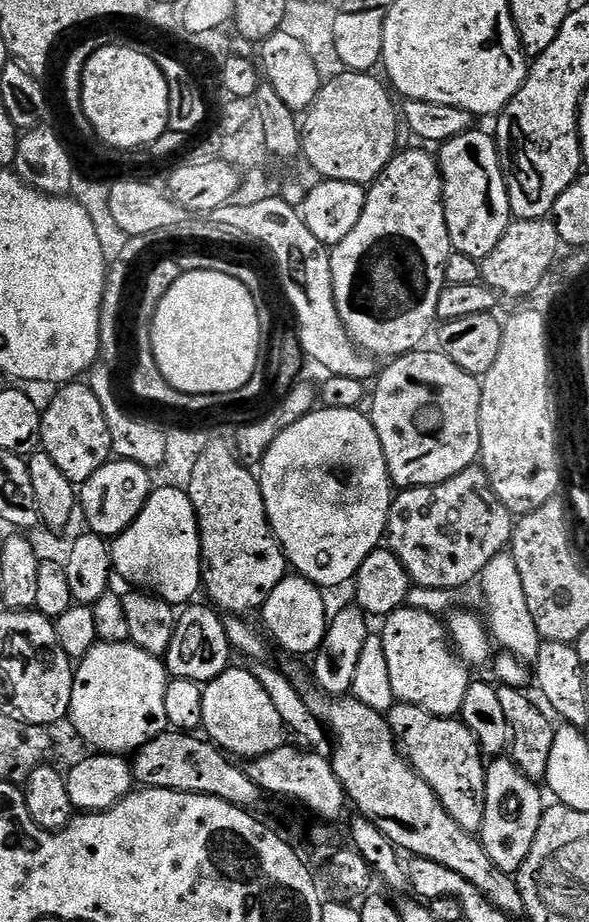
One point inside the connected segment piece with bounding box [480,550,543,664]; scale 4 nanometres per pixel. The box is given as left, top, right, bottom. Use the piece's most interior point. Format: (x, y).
(510, 624)

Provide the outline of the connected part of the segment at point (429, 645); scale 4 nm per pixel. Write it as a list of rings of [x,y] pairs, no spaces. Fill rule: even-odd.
[[[402,607],[383,617],[384,629],[378,632],[382,650],[386,650],[386,666],[390,666],[390,686],[397,701],[401,704],[413,704],[435,716],[459,717],[464,710],[466,690],[470,683],[469,665],[457,655],[445,621],[437,613]]]

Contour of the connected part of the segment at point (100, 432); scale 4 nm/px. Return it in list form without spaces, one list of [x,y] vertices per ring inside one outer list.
[[[69,382],[59,389],[60,392],[48,408],[43,409],[40,418],[40,442],[43,451],[54,458],[62,474],[70,478],[74,485],[85,484],[103,464],[113,455],[110,433],[102,405],[95,397],[94,390],[84,382]]]

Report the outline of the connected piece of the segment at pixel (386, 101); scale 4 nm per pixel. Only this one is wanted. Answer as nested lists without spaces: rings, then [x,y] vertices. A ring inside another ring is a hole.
[[[346,70],[340,76],[325,79],[320,93],[303,113],[300,128],[302,156],[308,159],[317,177],[368,186],[379,178],[397,154],[398,108],[392,105],[394,96],[385,81],[374,77],[367,72]]]

